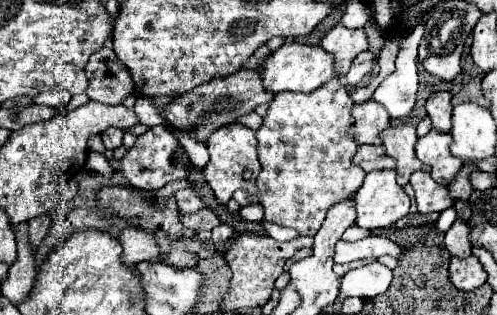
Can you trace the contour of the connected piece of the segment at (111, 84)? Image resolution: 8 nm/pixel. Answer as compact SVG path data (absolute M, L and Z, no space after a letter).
M102 47L98 53L94 53L94 57L90 57L90 61L86 65L86 75L90 81L86 95L92 101L106 103L106 105L120 105L128 95L134 95L134 81L130 77L130 71L126 69L126 65L122 65L118 61L114 49L110 49L110 47Z

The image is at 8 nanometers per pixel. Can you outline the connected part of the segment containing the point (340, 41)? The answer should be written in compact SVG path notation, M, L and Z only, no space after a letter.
M336 25L322 37L320 45L336 57L338 73L346 75L354 57L368 49L368 37L364 29L348 29L344 25Z

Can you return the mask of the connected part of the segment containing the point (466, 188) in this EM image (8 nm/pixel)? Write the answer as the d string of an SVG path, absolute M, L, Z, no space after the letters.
M464 163L462 165L462 169L458 171L458 175L456 175L456 179L448 185L448 189L450 189L450 197L456 201L456 199L468 199L470 197L470 193L474 191L474 187L472 187L472 183L470 183L470 175L474 173L474 171L478 171L478 167L474 165L474 163Z

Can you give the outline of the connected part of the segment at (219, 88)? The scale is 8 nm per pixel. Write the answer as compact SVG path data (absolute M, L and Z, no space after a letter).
M240 69L228 77L216 77L198 89L192 89L184 95L178 95L172 103L162 107L162 117L172 123L176 129L184 129L198 141L208 141L208 137L224 127L234 123L238 117L252 113L258 105L270 103L276 95L262 87L262 73L258 69Z

